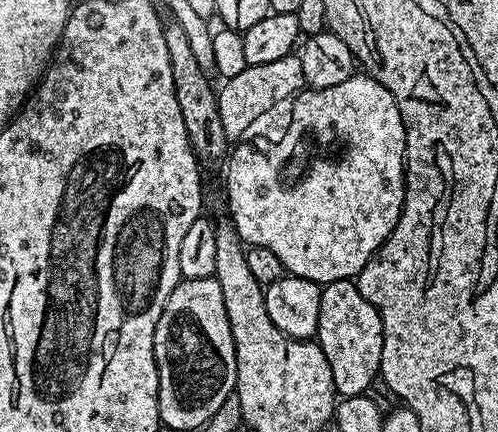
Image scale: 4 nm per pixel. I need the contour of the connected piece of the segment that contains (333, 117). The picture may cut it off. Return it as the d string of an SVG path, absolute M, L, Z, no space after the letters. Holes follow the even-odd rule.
M352 75L349 79L345 79L345 83L337 83L337 87L325 87L324 89L304 88L295 94L286 102L285 111L293 111L295 115L299 113L297 121L309 121L309 117L315 117L317 121L317 135L323 135L323 139L315 141L309 157L307 157L307 165L295 167L295 169L287 169L281 173L269 173L261 171L259 173L259 153L249 153L247 149L230 150L229 156L226 158L227 165L227 207L231 211L229 220L234 225L234 229L243 243L256 249L268 249L273 251L273 255L277 255L277 259L281 259L284 270L292 277L304 277L310 281L318 281L326 283L328 281L345 281L354 278L365 267L365 263L371 258L382 245L387 242L387 237L395 229L399 216L403 214L403 190L405 188L405 158L407 156L407 128L403 125L401 119L401 111L397 107L395 97L386 87L370 75ZM333 135L335 139L339 139L339 163L327 163L327 137Z

